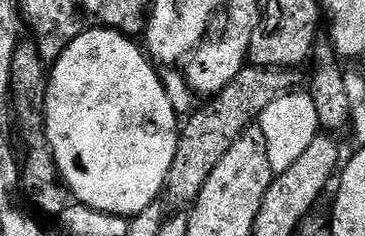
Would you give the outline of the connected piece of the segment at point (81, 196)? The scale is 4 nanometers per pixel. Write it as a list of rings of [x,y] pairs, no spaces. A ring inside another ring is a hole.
[[[95,27],[75,37],[61,56],[52,60],[43,116],[49,147],[72,198],[95,211],[122,217],[135,216],[162,198],[179,134],[177,111],[164,81],[157,76],[158,68],[133,43],[136,42],[130,36],[105,27]]]

